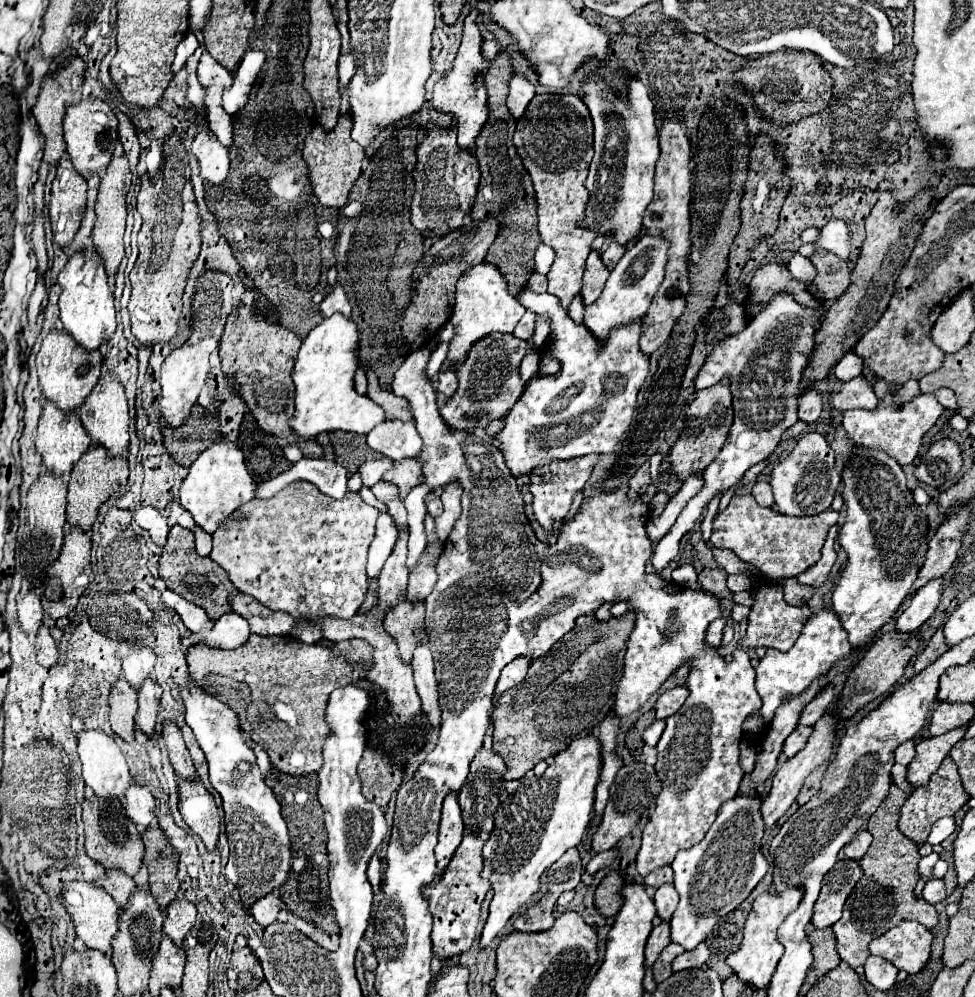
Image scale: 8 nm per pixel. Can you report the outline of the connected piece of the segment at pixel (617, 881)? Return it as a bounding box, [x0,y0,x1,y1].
[593,872,623,918]

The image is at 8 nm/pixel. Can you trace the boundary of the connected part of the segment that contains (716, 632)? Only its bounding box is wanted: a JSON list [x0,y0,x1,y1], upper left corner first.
[705,618,726,648]

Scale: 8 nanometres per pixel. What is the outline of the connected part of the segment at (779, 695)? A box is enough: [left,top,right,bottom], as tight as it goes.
[757,610,851,726]

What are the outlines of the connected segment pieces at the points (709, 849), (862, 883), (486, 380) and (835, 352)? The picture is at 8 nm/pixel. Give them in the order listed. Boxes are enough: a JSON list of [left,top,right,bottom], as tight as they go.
[[669,794,769,950],[833,784,937,968],[439,334,527,430],[797,190,933,396]]

